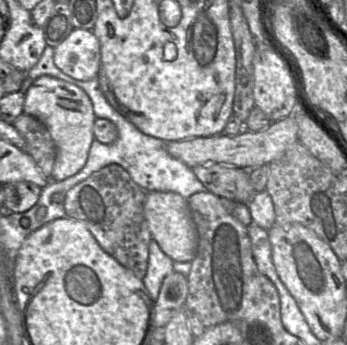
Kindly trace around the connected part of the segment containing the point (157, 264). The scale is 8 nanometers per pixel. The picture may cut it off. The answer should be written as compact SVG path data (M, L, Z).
M152 239L149 243L148 267L143 284L148 291L150 298L155 301L164 278L173 271L174 261L168 257Z

